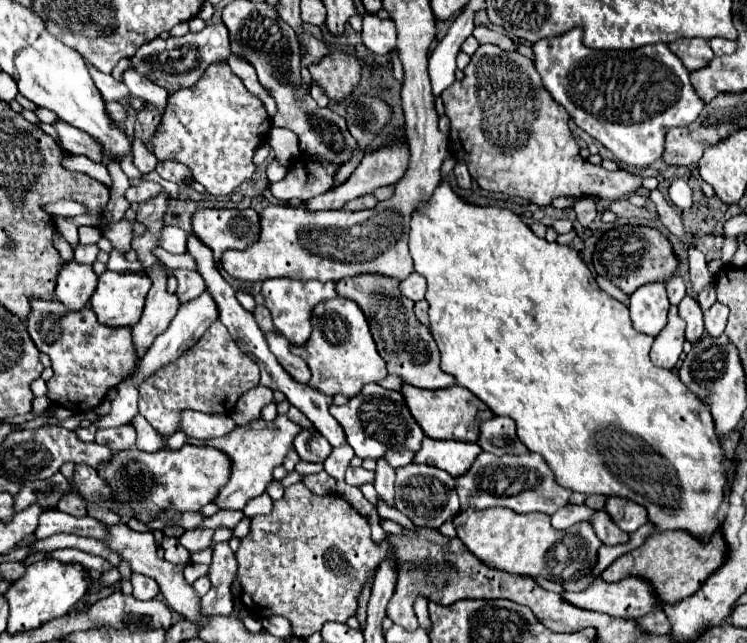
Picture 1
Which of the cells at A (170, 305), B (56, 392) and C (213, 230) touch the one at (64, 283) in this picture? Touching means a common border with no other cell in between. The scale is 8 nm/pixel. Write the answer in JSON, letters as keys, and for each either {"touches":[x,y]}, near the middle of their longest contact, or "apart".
{"A":"apart","B":{"touches":[67,307]},"C":"apart"}

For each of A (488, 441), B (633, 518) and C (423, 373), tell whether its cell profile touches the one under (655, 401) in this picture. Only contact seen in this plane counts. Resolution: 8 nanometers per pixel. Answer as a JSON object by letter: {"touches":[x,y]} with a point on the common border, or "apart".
{"A":{"touches":[516,430]},"B":{"touches":[633,501]},"C":{"touches":[440,356]}}

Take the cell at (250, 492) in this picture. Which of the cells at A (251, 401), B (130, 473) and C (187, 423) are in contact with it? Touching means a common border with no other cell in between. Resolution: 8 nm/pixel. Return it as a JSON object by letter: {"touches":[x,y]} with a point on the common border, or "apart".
{"A":{"touches":[249,421]},"B":{"touches":[231,468]},"C":{"touches":[224,434]}}

